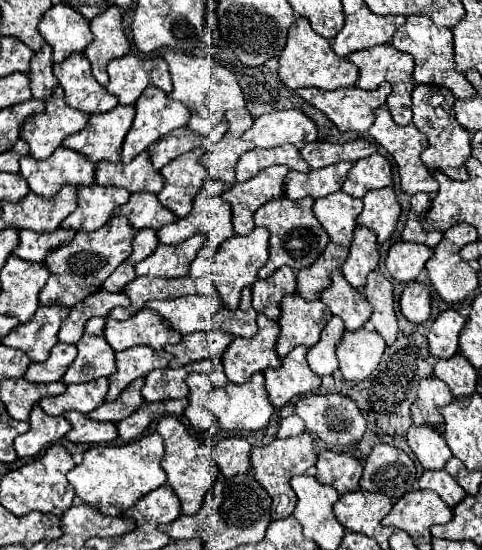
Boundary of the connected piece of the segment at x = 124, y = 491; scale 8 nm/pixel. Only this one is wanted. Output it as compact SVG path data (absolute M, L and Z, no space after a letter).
M157 433L145 435L125 445L95 445L83 453L83 463L71 469L67 479L83 503L111 517L123 515L131 505L139 501L139 497L167 483L167 475L161 467L163 453L163 441Z

